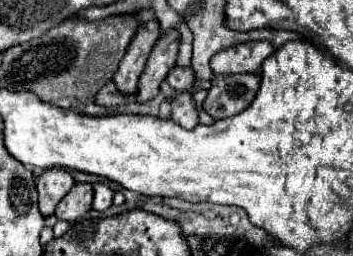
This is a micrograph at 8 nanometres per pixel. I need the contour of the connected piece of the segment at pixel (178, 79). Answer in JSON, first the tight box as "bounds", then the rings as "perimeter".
{"bounds":[167,66,195,92],"perimeter":[[[175,66],[167,76],[167,84],[177,92],[189,92],[193,88],[193,82],[195,82],[195,76],[191,68]]]}

